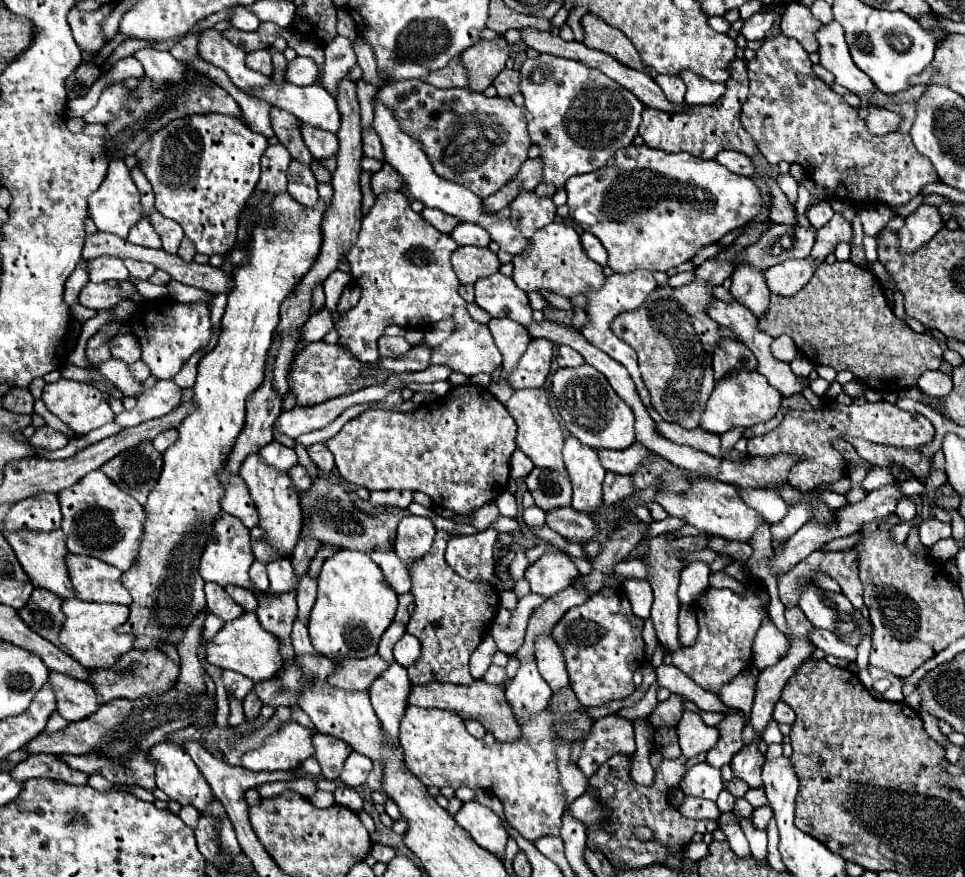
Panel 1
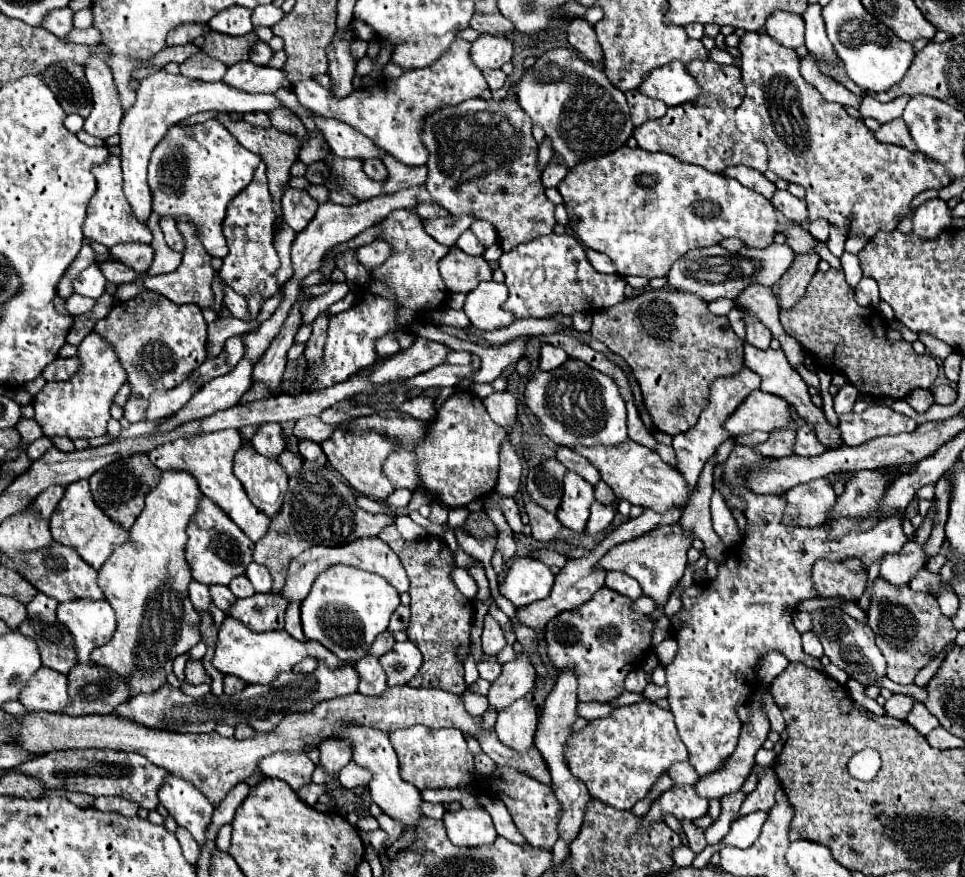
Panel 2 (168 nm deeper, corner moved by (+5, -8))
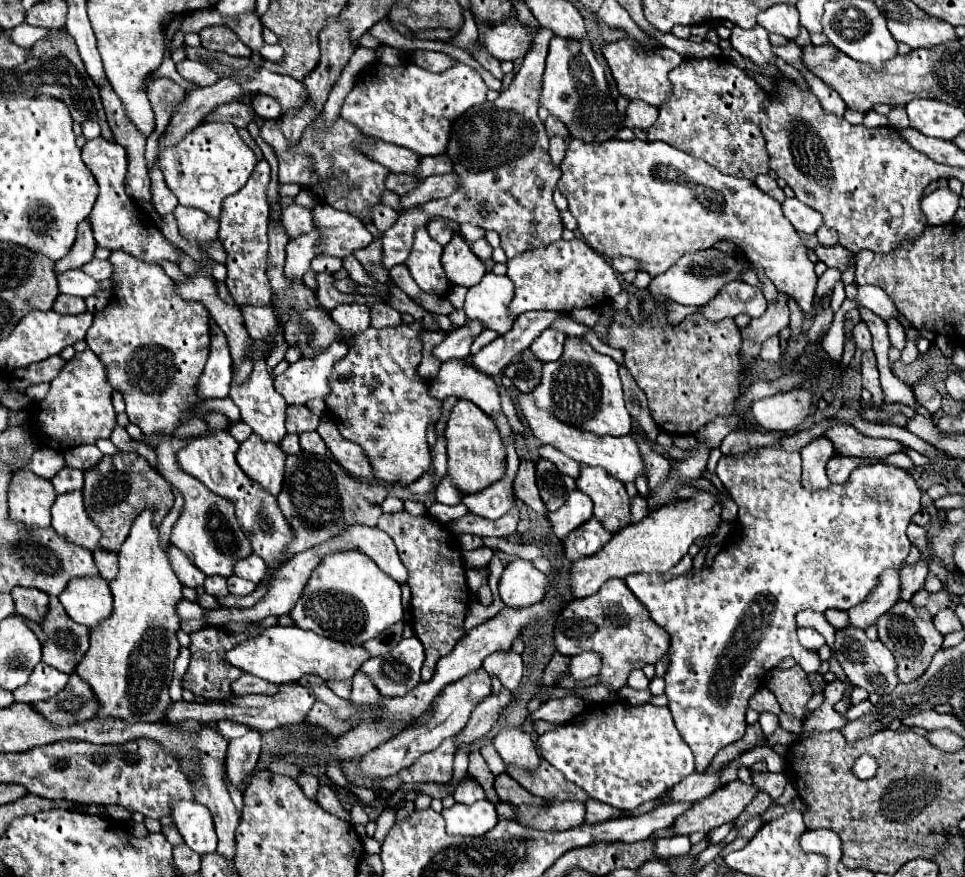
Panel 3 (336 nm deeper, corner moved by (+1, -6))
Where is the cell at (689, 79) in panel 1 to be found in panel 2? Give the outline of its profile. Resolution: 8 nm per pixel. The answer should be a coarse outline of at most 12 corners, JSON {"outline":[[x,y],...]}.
{"outline":[[680,61],[642,81],[640,91],[670,107],[702,95]]}

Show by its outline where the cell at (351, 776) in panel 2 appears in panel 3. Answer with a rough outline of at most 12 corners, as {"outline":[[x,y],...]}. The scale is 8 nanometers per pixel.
{"outline":[[482,667],[444,687],[426,727],[366,753],[368,777],[388,777],[458,735],[492,693]]}

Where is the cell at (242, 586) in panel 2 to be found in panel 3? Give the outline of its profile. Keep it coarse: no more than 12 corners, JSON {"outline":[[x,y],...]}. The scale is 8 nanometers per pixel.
{"outline":[[228,577],[228,591],[232,595],[250,595],[256,583]]}

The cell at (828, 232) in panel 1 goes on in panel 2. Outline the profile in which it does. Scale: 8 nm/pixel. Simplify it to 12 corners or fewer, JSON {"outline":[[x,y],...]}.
{"outline":[[816,253],[796,255],[774,285],[782,309],[804,295],[818,269]]}

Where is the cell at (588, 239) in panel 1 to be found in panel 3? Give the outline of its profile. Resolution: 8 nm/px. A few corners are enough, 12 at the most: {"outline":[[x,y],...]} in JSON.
{"outline":[[630,257],[612,259],[618,273],[640,271],[638,261]]}

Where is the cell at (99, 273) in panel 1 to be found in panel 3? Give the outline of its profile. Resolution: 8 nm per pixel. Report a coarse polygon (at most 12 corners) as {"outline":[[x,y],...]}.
{"outline":[[82,269],[58,275],[58,291],[88,297],[100,289]]}

